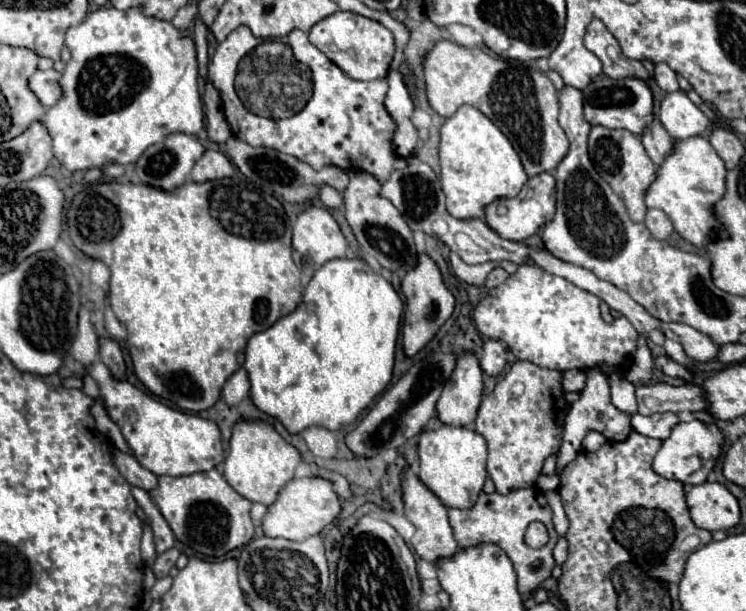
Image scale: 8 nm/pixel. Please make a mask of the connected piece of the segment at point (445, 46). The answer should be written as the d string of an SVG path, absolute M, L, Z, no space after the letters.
M441 40L425 58L427 100L441 116L453 116L463 104L481 110L511 142L519 154L527 176L551 172L563 160L569 140L559 126L559 100L551 80L533 68L525 68L503 58L493 58L481 48L465 48Z

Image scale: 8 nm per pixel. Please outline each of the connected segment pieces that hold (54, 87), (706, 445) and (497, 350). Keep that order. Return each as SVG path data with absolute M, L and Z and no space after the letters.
M37 70L29 78L29 88L47 108L51 108L51 104L55 104L55 100L59 100L59 96L63 96L63 90L59 88L59 76L61 74L57 70Z
M691 420L691 422L679 422L671 436L667 440L663 440L663 446L659 448L659 452L655 454L653 460L653 470L663 476L663 478L671 478L671 480L679 480L679 482L687 482L691 474L695 474L697 470L703 468L705 462L717 460L721 456L725 444L725 436L723 432L711 422L701 422L701 420Z
M487 340L479 356L481 370L489 376L499 376L507 364L507 348L499 340Z

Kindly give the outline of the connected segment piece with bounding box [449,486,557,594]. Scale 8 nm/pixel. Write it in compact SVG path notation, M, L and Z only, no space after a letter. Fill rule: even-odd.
M537 486L513 490L505 496L499 492L495 492L495 494L481 492L473 508L469 508L469 510L451 508L449 522L451 522L453 536L459 544L459 548L473 548L475 544L497 544L499 548L503 548L503 552L511 558L511 562L515 566L521 594L533 592L543 580L547 580L551 576L551 570L555 566L551 552L553 552L555 542L557 542L557 532L555 532L553 522L551 522L551 508L549 508L543 492ZM537 496L539 496L539 502L537 502ZM535 520L543 522L549 530L549 536L551 536L551 540L539 550L533 550L523 542L523 534L525 534L527 526ZM535 562L539 562L537 568L535 568Z

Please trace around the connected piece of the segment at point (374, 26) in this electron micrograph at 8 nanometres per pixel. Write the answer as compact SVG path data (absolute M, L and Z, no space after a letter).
M341 10L317 22L309 32L309 40L327 58L331 58L345 74L349 74L355 80L385 78L389 72L389 64L393 60L393 52L395 52L393 34L383 24L361 14L341 12Z

